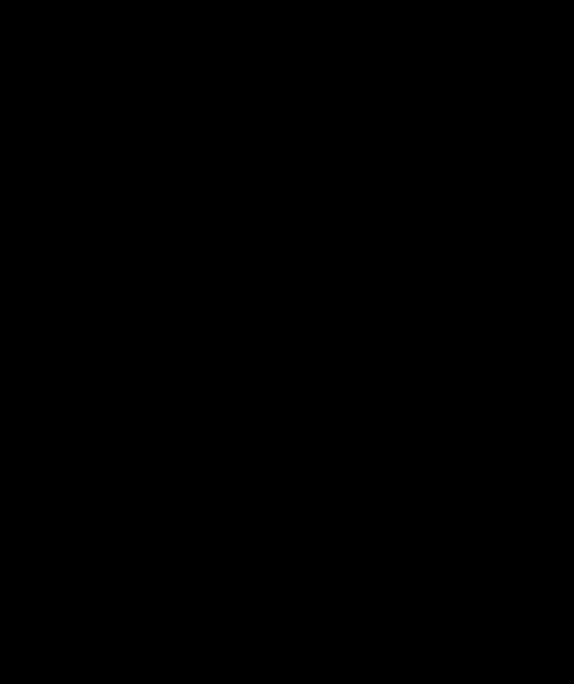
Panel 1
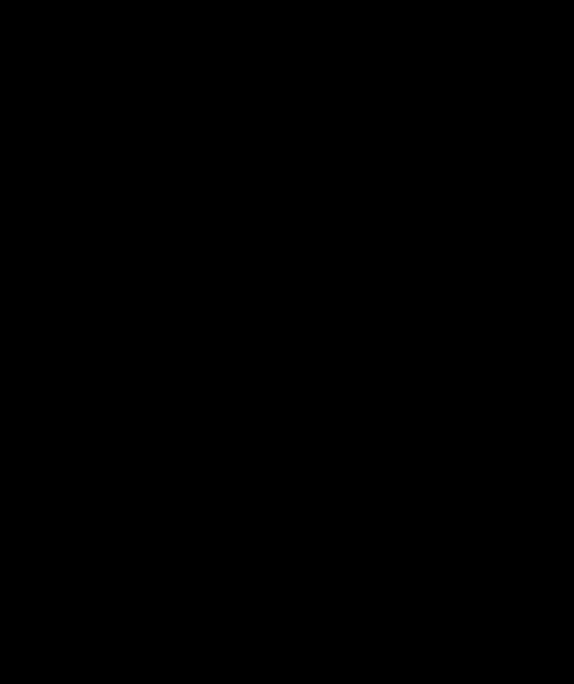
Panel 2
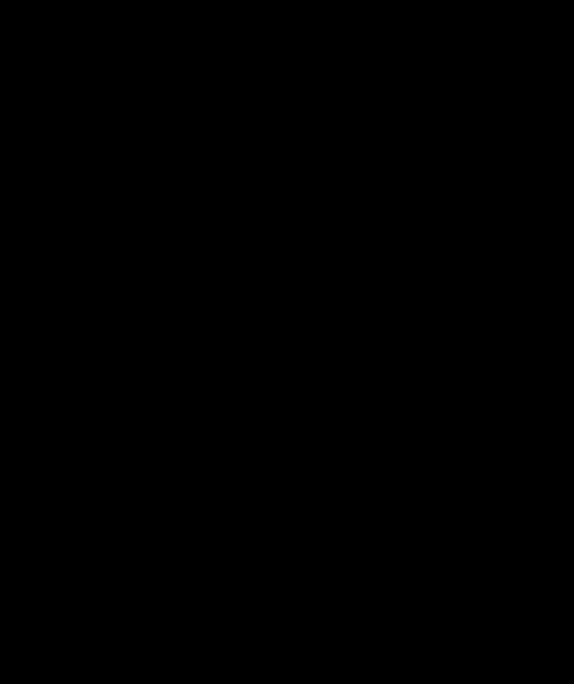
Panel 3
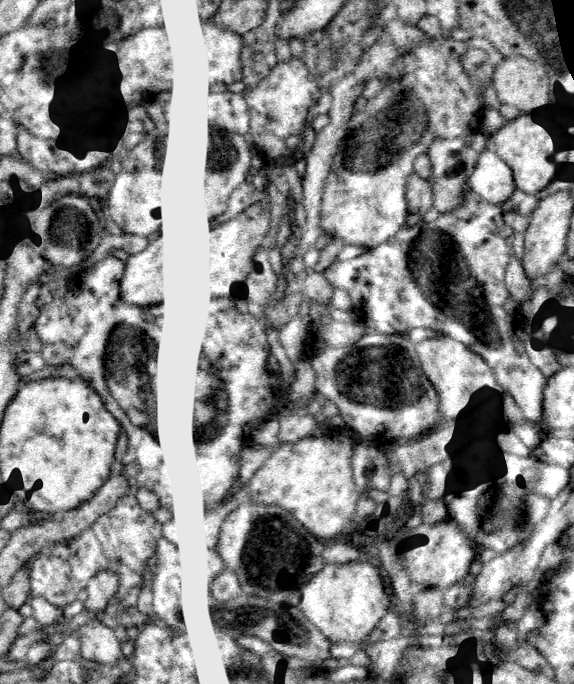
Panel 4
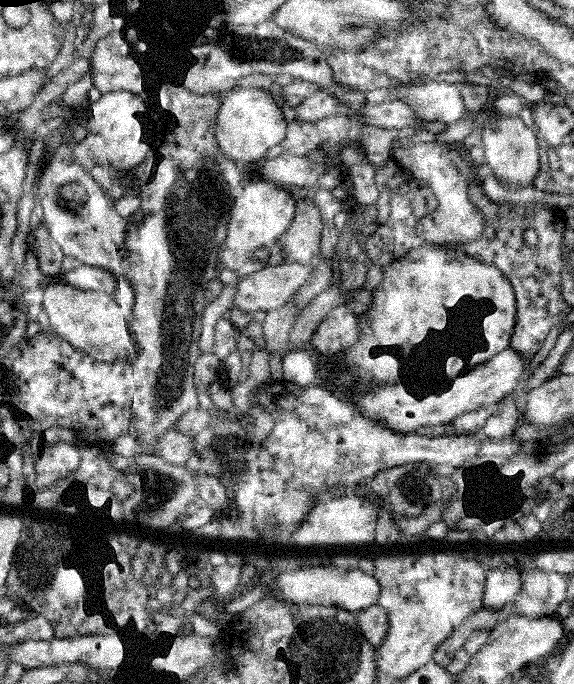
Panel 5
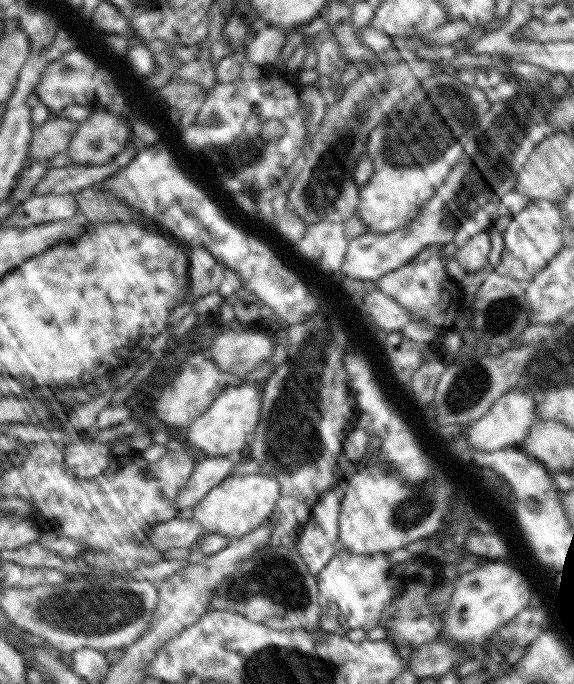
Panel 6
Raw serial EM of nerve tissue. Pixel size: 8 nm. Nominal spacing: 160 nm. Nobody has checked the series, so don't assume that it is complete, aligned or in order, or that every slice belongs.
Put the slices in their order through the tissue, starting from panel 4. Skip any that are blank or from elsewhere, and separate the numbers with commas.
4, 5, 6

